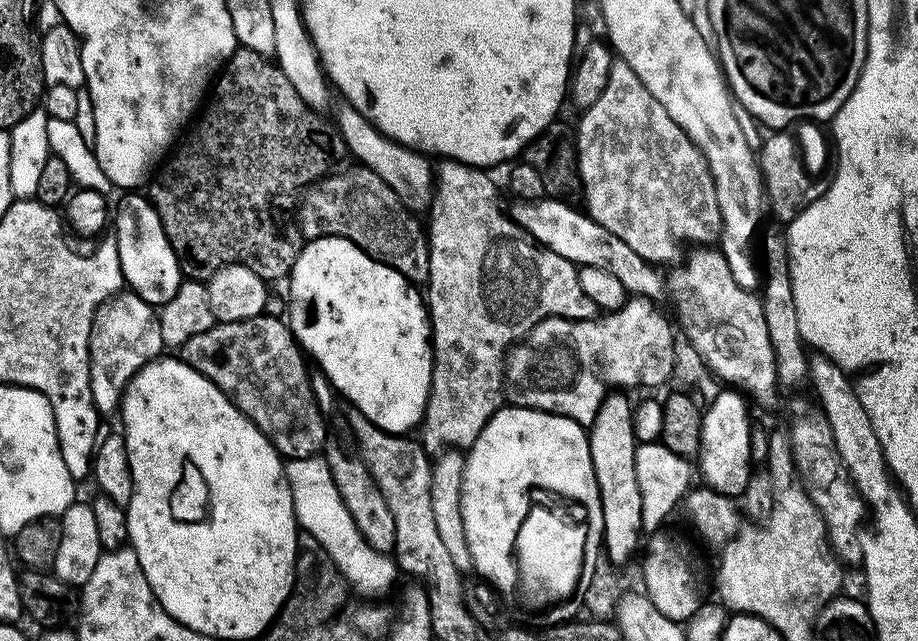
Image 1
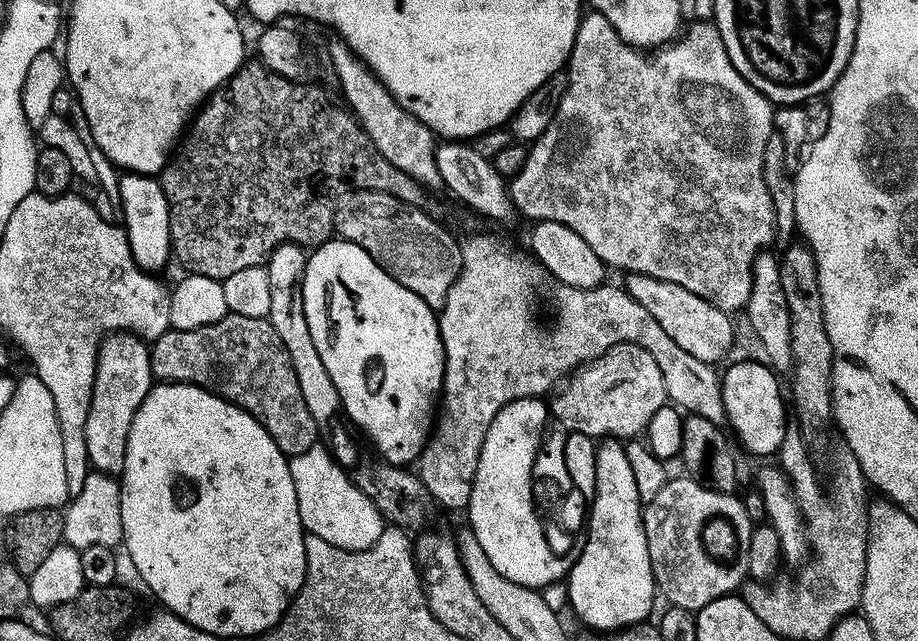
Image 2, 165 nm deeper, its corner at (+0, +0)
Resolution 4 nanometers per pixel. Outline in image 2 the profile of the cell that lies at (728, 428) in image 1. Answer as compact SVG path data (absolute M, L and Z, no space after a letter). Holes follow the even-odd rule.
M740 360L722 372L720 389L724 399L727 423L736 427L735 439L739 447L756 456L776 454L782 446L790 420L784 417L786 396L780 393L777 373L767 363L756 360ZM760 363L760 364L759 364Z

